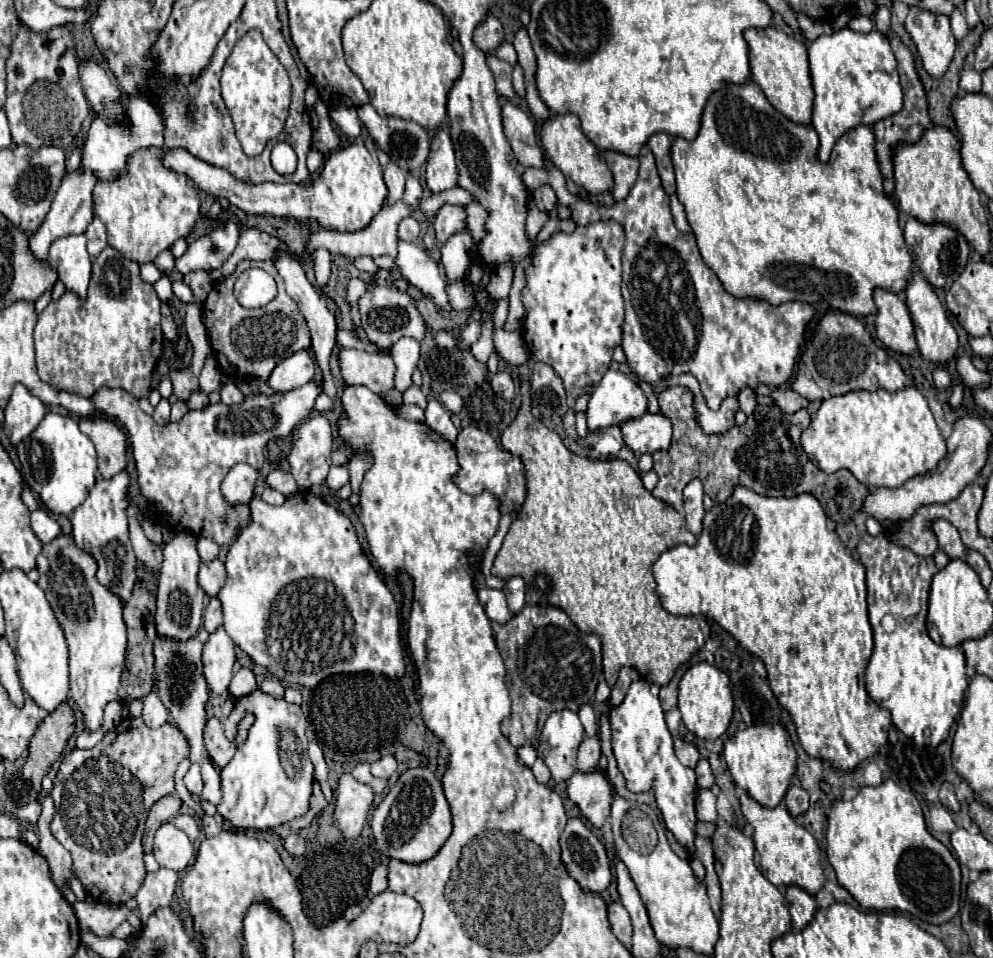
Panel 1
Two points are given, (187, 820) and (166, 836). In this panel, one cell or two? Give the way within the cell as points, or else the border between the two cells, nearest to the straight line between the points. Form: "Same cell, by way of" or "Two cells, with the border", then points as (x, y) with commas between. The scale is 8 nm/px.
Two cells, with the border (169, 822), (175, 825), (175, 827), (181, 829), (181, 831), (184, 831), (189, 836), (189, 839), (191, 839), (191, 841), (193, 842)

